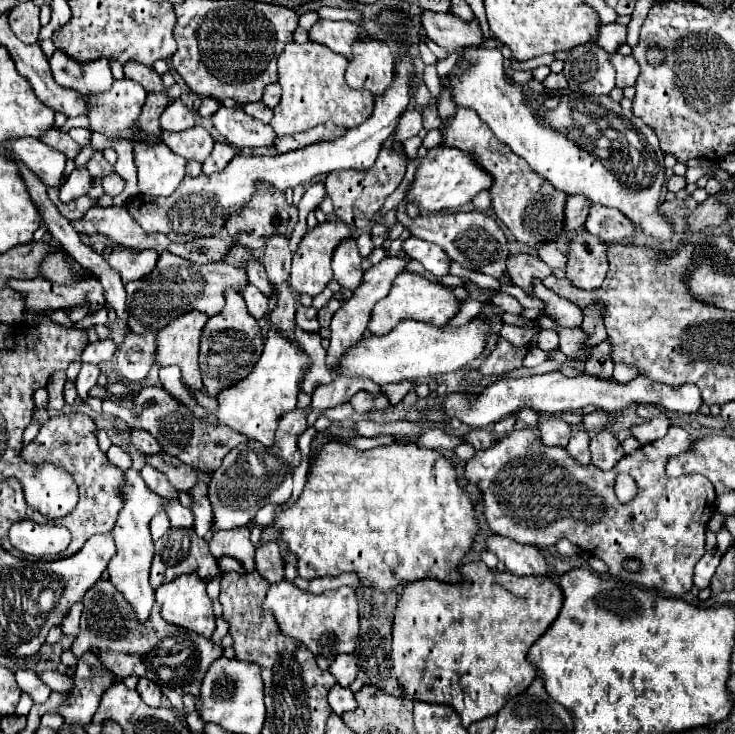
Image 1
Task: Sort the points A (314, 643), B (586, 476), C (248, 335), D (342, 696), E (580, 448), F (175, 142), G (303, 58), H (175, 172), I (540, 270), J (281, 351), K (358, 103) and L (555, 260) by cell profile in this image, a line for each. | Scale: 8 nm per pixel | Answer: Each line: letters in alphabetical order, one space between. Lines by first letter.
A
B
C
D
E
F
G K
H
I
J
L

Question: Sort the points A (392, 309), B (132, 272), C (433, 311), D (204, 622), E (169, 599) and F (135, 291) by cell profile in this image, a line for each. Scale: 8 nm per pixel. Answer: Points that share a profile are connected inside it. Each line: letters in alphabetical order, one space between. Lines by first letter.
A C
B
D E
F

